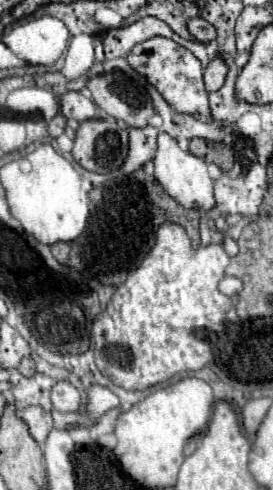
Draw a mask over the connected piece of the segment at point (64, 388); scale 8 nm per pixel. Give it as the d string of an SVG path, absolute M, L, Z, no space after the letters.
M60 380L52 386L50 400L52 400L54 408L60 412L76 412L78 398L80 398L80 392L68 380Z

